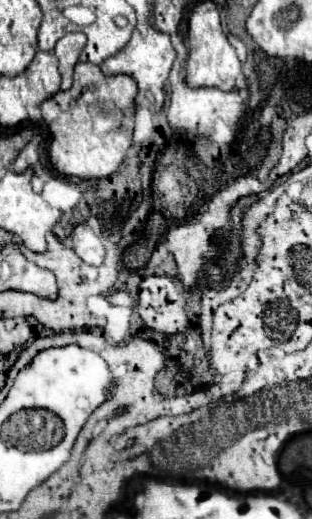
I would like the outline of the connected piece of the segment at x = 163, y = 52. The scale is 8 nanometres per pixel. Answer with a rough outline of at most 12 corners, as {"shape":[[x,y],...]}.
{"shape":[[133,29],[103,61],[105,75],[131,75],[161,107],[175,49],[169,35]]}

